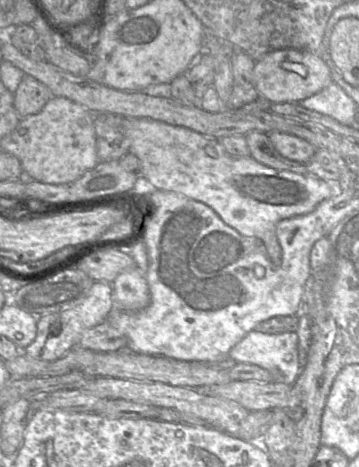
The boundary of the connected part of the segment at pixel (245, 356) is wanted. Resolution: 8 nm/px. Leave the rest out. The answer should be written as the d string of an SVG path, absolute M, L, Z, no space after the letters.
M297 315L299 326L296 332L266 334L250 331L228 354L237 363L255 364L268 370L273 376L272 382L292 385L298 378L305 364L312 339L311 320L308 315Z

